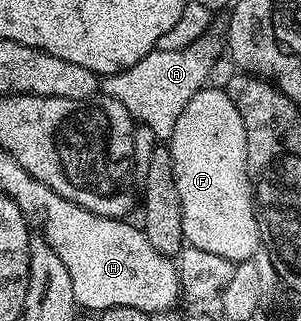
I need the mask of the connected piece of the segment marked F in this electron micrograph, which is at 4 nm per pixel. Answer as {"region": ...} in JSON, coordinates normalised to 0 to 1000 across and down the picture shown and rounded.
{"region":[[[684,265],[648,290],[581,380],[578,414],[555,455],[575,492],[581,576],[595,589],[595,626],[608,651],[618,760],[748,801],[777,826],[837,810],[870,751],[854,710],[841,576],[821,514],[821,414],[807,402],[807,364],[794,364],[794,340],[781,340],[757,280],[734,274],[731,283],[721,271]]]}

